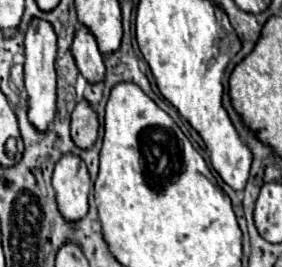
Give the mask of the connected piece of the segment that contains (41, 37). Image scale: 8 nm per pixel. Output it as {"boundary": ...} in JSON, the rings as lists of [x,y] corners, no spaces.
{"boundary":[[[34,17],[28,25],[26,31],[26,63],[24,63],[24,83],[26,83],[26,91],[30,97],[30,111],[28,111],[28,119],[32,121],[32,125],[40,131],[44,131],[48,127],[48,123],[54,119],[56,113],[56,71],[54,71],[54,61],[56,61],[56,33],[54,27],[44,21]]]}

